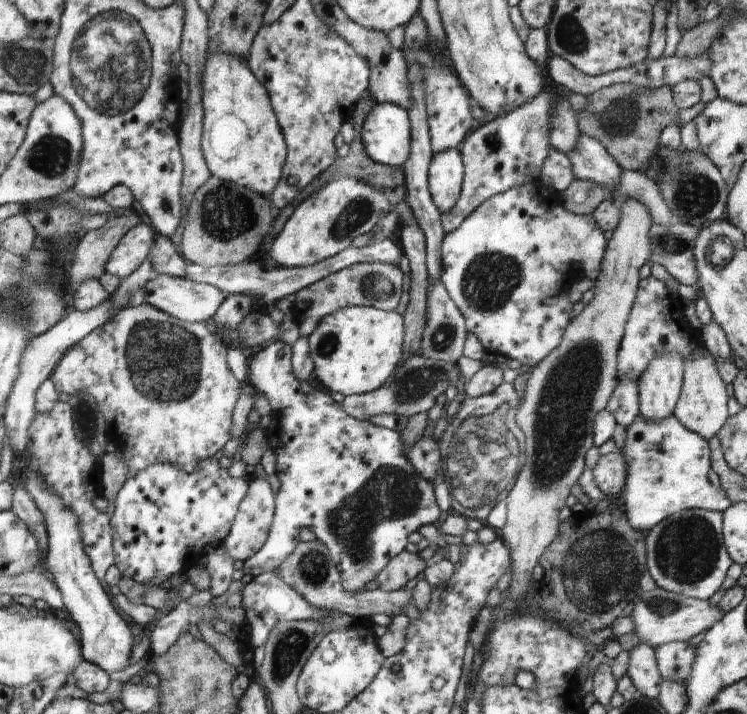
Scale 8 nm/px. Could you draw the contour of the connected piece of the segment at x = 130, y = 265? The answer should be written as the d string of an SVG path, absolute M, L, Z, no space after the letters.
M148 224L133 226L114 252L112 260L108 262L106 273L118 275L122 280L127 279L149 256L156 238L155 231Z

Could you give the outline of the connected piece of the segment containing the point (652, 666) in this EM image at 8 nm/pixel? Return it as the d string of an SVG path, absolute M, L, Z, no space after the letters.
M644 642L638 643L630 651L626 674L632 679L638 695L657 698L662 678L658 674L658 664L654 658L654 649Z

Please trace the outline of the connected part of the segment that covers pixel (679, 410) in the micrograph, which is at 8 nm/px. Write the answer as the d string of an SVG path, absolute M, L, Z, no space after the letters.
M701 344L694 350L694 354L688 358L688 361L684 362L684 365L684 385L673 416L708 441L710 438L716 437L728 418L726 386L724 386L724 380L720 380L720 376L716 372L712 355Z

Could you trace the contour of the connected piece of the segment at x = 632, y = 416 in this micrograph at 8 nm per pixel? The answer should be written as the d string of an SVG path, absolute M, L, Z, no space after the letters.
M618 376L618 385L607 409L614 414L617 424L628 428L640 414L640 391L632 378Z

